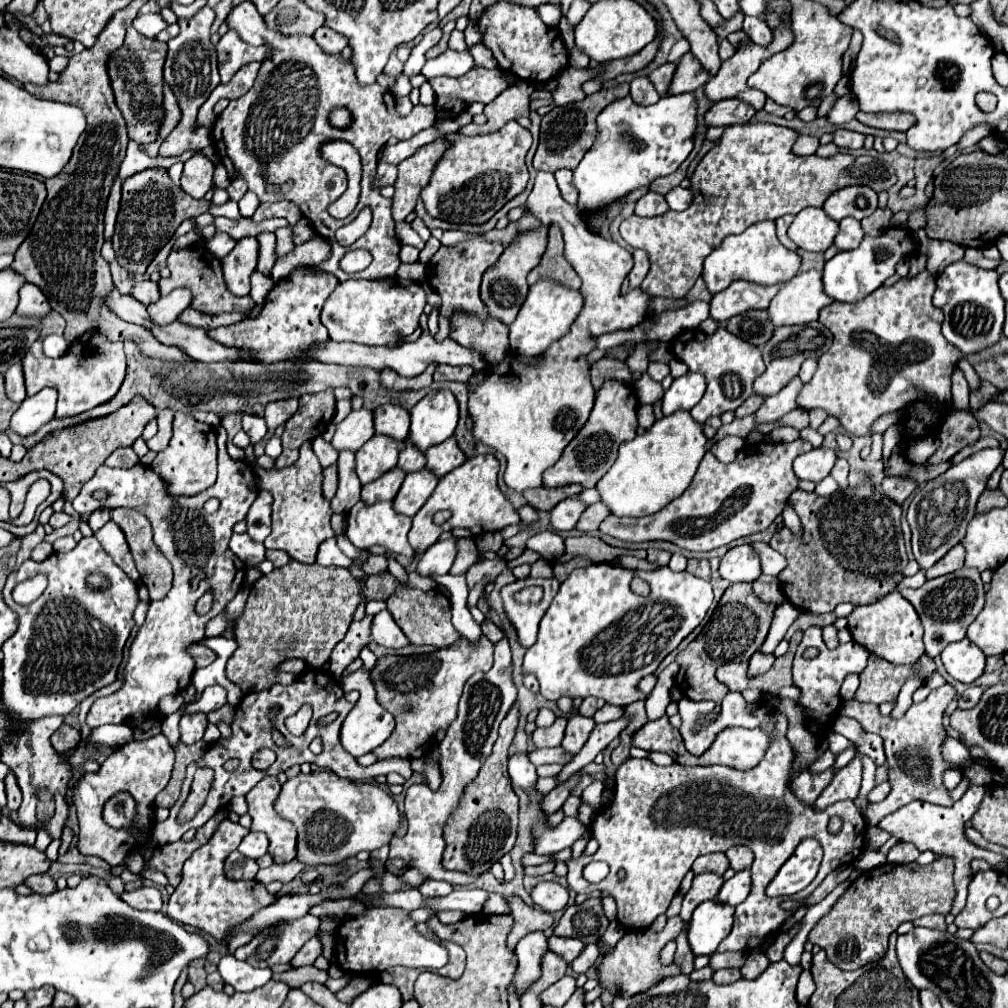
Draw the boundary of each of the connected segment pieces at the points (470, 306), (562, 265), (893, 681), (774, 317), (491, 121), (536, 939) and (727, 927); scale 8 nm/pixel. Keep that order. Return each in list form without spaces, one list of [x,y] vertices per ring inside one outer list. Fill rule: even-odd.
[[[478,238],[458,242],[454,246],[440,246],[438,248],[438,252],[426,264],[426,278],[428,278],[428,284],[432,288],[436,288],[436,292],[440,294],[442,314],[446,318],[450,318],[450,314],[458,308],[466,310],[478,318],[488,316],[488,308],[480,300],[480,280],[482,280],[482,274],[500,258],[502,252],[504,252],[504,248],[500,244],[484,242]]]
[[[550,226],[548,248],[540,260],[540,264],[528,274],[528,284],[536,280],[558,280],[570,288],[580,288],[580,276],[574,272],[572,264],[564,258],[564,240],[560,226]]]
[[[874,654],[868,658],[868,666],[860,674],[860,688],[856,690],[858,702],[896,702],[896,696],[906,682],[906,678],[912,674],[910,666],[894,666]]]
[[[808,270],[784,282],[780,292],[772,298],[768,314],[774,326],[808,324],[818,320],[820,308],[834,300],[824,292],[822,272]]]
[[[514,84],[506,88],[494,102],[484,106],[484,114],[488,118],[486,124],[468,124],[460,130],[464,136],[476,136],[476,134],[492,134],[498,132],[506,122],[514,120],[516,116],[528,116],[530,114],[530,94],[532,94],[532,84]]]
[[[534,932],[532,936],[526,936],[526,940],[518,942],[516,956],[520,968],[514,976],[514,992],[518,998],[540,978],[540,962],[546,952],[548,942],[542,932]]]
[[[718,900],[702,902],[690,920],[688,940],[696,956],[714,954],[718,944],[730,934],[734,922],[734,906]]]

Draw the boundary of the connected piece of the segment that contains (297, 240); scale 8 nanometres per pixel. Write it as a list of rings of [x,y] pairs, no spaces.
[[[302,217],[302,219],[293,226],[292,240],[296,246],[299,246],[308,241],[311,238],[312,234],[313,229],[311,227],[309,219]]]

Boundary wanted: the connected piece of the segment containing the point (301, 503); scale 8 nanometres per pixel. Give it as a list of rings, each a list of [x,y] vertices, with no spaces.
[[[306,442],[300,448],[300,458],[296,464],[288,468],[272,468],[272,470],[262,470],[256,468],[256,482],[260,488],[266,488],[274,496],[272,504],[272,534],[264,540],[266,548],[270,550],[284,550],[288,556],[296,562],[310,564],[314,562],[308,560],[308,556],[316,556],[318,547],[324,540],[334,536],[334,530],[330,528],[330,500],[322,496],[322,466],[312,452],[310,442]]]

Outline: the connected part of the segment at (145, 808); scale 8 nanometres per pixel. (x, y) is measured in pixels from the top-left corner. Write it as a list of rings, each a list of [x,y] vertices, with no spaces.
[[[158,734],[154,738],[142,740],[142,742],[126,742],[120,750],[116,750],[106,762],[100,766],[96,774],[86,774],[84,778],[78,780],[74,786],[74,806],[78,810],[78,820],[80,820],[80,832],[78,832],[78,842],[76,848],[80,854],[90,854],[106,860],[112,868],[124,866],[124,860],[130,852],[138,850],[140,844],[134,838],[132,828],[112,828],[104,822],[102,810],[104,804],[116,796],[118,792],[128,792],[134,802],[136,802],[136,816],[134,816],[134,826],[142,832],[152,832],[154,828],[154,798],[160,790],[166,788],[170,780],[170,772],[174,768],[174,750],[170,748],[168,740],[164,734]]]

